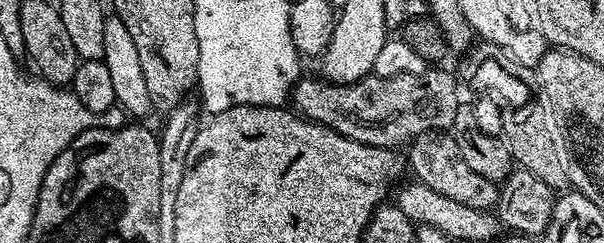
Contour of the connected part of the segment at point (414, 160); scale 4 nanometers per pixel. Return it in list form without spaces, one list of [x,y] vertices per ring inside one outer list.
[[[427,134],[418,137],[409,145],[410,160],[408,156],[408,168],[415,172],[413,174],[416,180],[423,183],[424,186],[436,190],[439,194],[444,194],[453,201],[462,202],[465,206],[482,209],[493,209],[499,203],[500,188],[495,181],[476,174],[476,170],[472,170],[472,166],[468,166],[468,162],[464,162],[464,154],[460,154],[460,146],[456,146],[453,135],[450,134]]]

